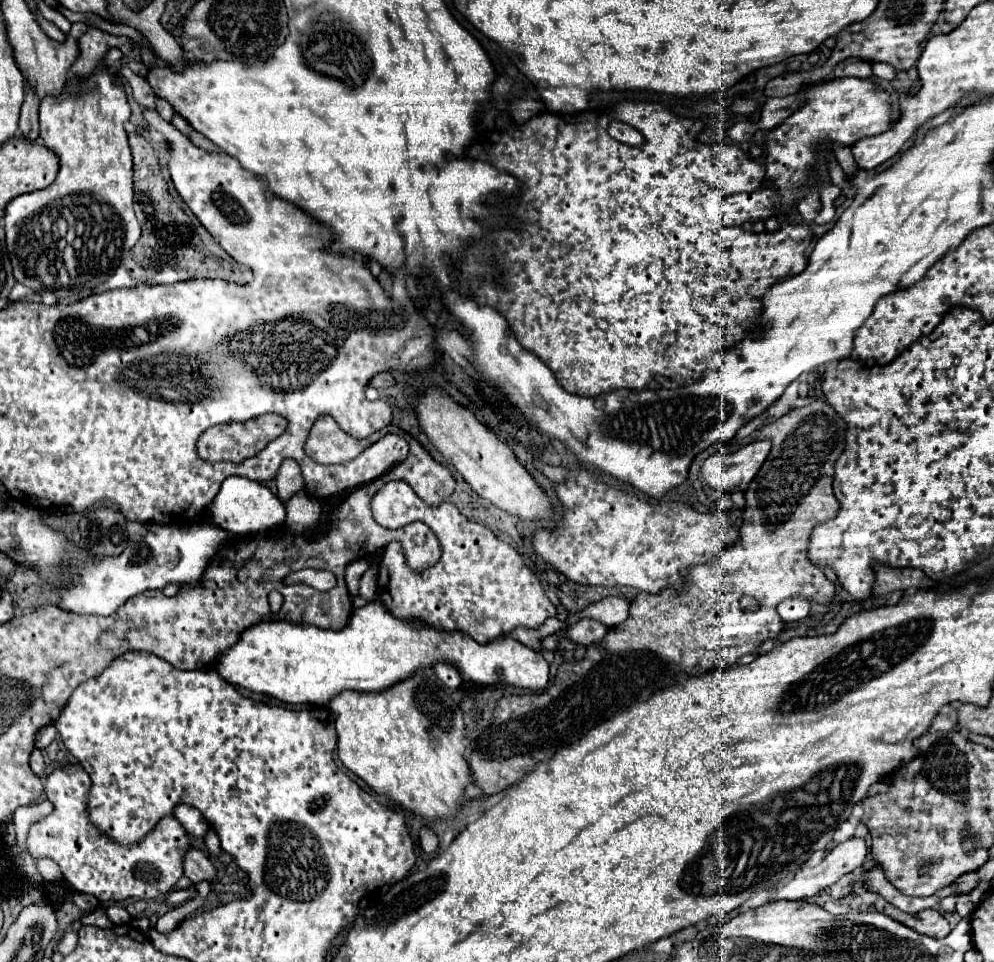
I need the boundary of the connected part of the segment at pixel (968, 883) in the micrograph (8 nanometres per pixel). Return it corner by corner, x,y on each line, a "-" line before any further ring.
968,873
956,881
960,885
960,893
970,893
978,885
978,873

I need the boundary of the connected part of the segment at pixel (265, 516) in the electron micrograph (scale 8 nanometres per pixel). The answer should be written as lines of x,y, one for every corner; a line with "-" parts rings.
228,477
224,479
204,521
212,525
220,525
222,529
234,535
248,535
248,533
266,533
278,529
280,519
284,517
286,517
284,503
274,493
270,493
268,487
264,487
258,481
250,481
246,477

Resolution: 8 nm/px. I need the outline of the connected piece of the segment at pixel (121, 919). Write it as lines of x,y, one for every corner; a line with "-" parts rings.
110,905
108,909
106,909
106,913
108,913
108,917
112,919
112,923
128,923
132,917
128,915
128,911
126,909
122,909
122,907
118,907
118,905

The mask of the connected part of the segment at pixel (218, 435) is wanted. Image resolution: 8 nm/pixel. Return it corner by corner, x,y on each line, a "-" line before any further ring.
262,415
244,423
224,423
220,427
210,427
202,433
202,437
198,439
198,453
202,455
202,459
216,463
216,461
232,461
232,463
240,463
248,457
254,457
256,453
260,453
272,439
276,439
282,431
284,431
286,423
280,415

